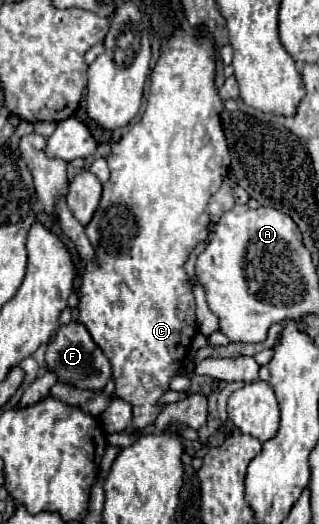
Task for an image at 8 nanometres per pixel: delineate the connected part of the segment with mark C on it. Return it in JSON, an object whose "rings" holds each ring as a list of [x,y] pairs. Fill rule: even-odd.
{"rings":[[[175,29],[175,37],[169,37],[167,43],[161,47],[161,55],[157,59],[157,65],[151,71],[151,83],[149,83],[149,95],[147,95],[147,107],[145,113],[141,117],[141,121],[131,127],[111,149],[111,155],[107,157],[109,169],[111,169],[111,179],[107,183],[103,183],[103,197],[101,203],[93,215],[93,219],[85,225],[87,237],[91,241],[91,247],[95,249],[95,255],[87,261],[85,265],[85,273],[81,279],[81,289],[79,289],[79,323],[85,325],[85,329],[91,333],[91,339],[99,345],[99,349],[103,349],[105,357],[111,361],[113,367],[113,379],[115,379],[115,395],[123,401],[129,401],[133,405],[133,425],[131,429],[135,431],[145,431],[155,417],[159,415],[161,407],[159,407],[159,397],[169,389],[169,381],[171,377],[179,371],[181,361],[185,359],[191,339],[197,333],[197,317],[195,317],[195,295],[193,295],[193,281],[189,279],[187,271],[185,271],[185,261],[189,257],[189,253],[201,245],[207,235],[209,235],[209,217],[207,217],[207,203],[209,197],[221,187],[223,179],[229,173],[229,145],[223,133],[223,123],[221,123],[221,113],[225,111],[223,101],[217,93],[215,87],[215,55],[217,55],[217,45],[215,49],[211,49],[211,45],[207,45],[207,41],[195,41],[195,29]]]}

